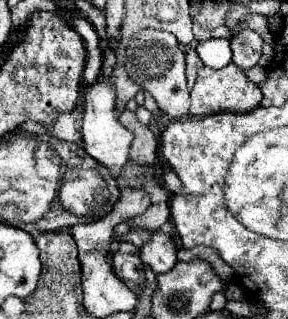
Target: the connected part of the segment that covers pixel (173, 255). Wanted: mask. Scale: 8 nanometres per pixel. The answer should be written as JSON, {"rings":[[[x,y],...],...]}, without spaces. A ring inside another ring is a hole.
{"rings":[[[153,230],[151,240],[141,248],[141,260],[153,268],[155,274],[163,274],[177,264],[177,248],[171,234]]]}

